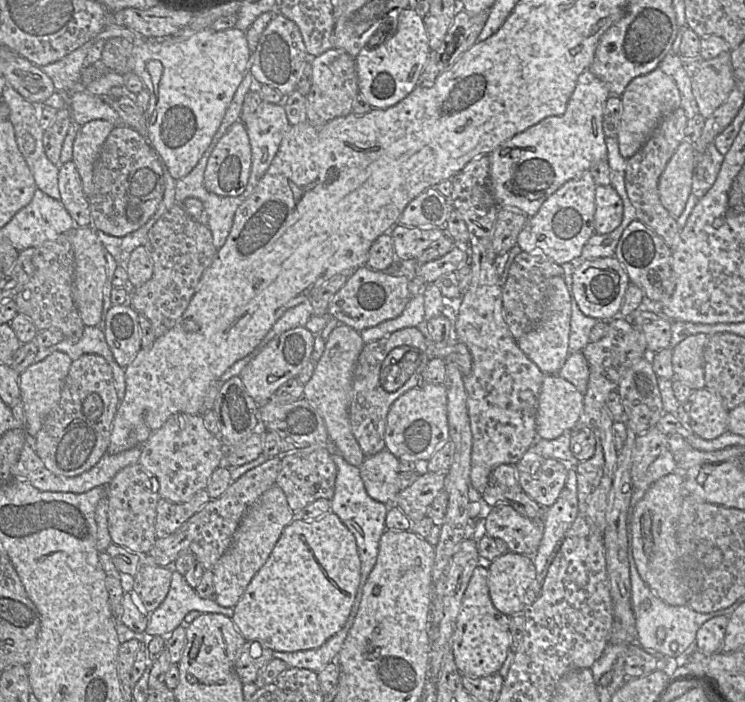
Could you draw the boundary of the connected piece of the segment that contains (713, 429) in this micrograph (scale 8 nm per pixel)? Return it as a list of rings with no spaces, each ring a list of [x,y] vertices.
[[[707,388],[693,390],[675,414],[700,438],[714,439],[728,432],[729,409],[720,396]]]

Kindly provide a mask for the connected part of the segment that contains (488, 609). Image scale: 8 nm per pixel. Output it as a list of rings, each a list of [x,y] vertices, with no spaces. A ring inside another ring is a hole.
[[[478,566],[474,569],[464,592],[460,612],[451,637],[451,650],[455,664],[460,673],[469,678],[498,674],[511,645],[510,617],[494,607],[489,595],[488,575],[488,567]]]

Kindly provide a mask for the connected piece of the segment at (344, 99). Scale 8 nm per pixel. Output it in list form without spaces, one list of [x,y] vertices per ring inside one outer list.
[[[332,48],[323,54],[310,57],[312,63],[312,85],[307,94],[307,121],[322,125],[328,121],[352,113],[352,104],[359,94],[355,57],[344,49]]]

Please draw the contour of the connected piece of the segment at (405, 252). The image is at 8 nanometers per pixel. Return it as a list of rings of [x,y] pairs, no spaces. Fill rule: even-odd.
[[[397,223],[389,233],[393,238],[396,261],[417,261],[424,250],[447,232],[445,228],[408,227]]]

